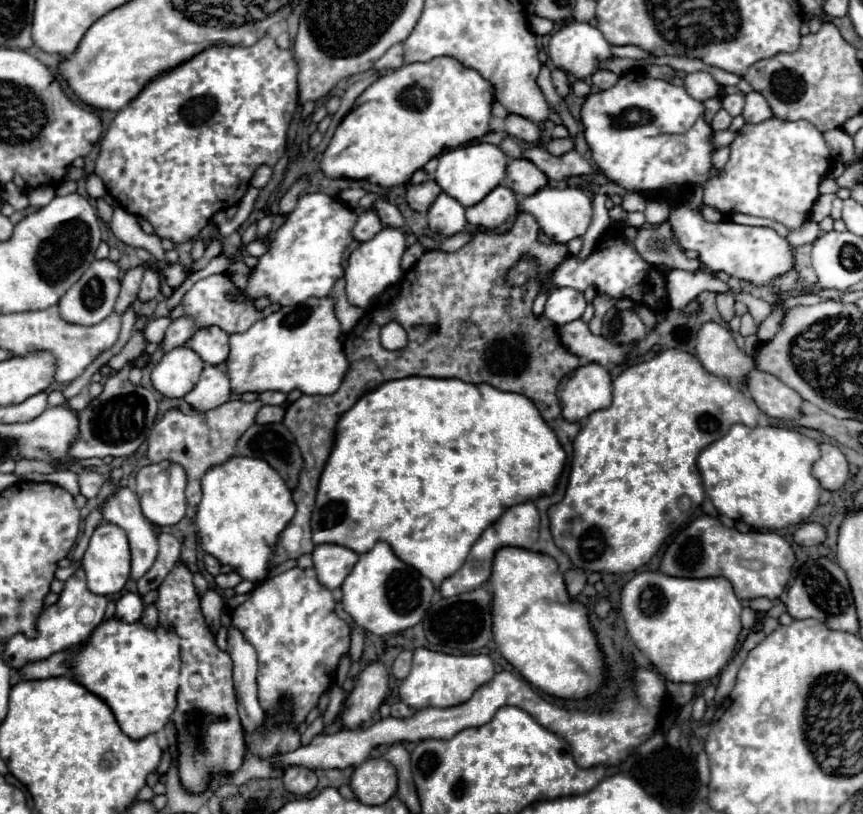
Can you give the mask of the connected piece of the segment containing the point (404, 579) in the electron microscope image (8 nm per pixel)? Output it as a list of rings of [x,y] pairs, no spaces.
[[[377,542],[371,552],[359,556],[359,562],[345,578],[343,586],[343,608],[345,612],[367,632],[375,636],[397,634],[413,628],[425,616],[431,596],[435,592],[431,580],[421,576],[415,568],[401,562],[387,542]]]

